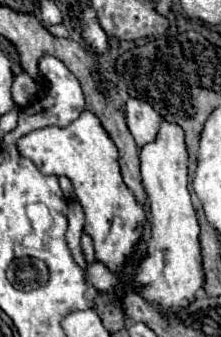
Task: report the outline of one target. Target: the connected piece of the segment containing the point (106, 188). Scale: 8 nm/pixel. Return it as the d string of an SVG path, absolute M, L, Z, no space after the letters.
M83 110L75 122L65 128L47 126L33 130L19 138L19 154L29 158L43 174L67 176L75 186L75 198L85 212L85 232L95 242L95 258L109 270L119 270L125 258L135 250L143 224L147 220L145 208L135 200L125 186L119 168L117 146L109 138L101 120L91 110Z

